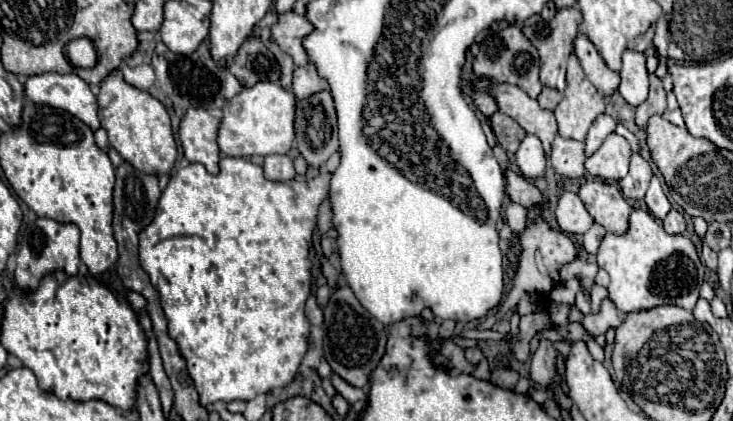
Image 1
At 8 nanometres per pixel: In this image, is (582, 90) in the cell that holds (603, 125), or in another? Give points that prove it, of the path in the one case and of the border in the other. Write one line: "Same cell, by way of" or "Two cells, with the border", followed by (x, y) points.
Two cells, with the border (584, 142), (586, 141), (587, 133), (589, 132), (589, 129), (591, 128), (593, 121), (595, 121), (595, 119), (599, 115), (602, 115), (605, 112)

